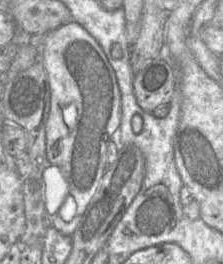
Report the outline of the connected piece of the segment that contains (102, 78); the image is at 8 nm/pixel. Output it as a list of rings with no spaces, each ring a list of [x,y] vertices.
[[[70,21],[57,29],[48,32],[42,42],[41,53],[43,56],[43,64],[45,71],[48,76],[49,87],[50,87],[50,99],[51,99],[51,106],[49,117],[46,123],[46,154],[47,158],[51,165],[57,166],[60,170],[62,175],[64,176],[65,180],[68,183],[69,187],[69,195],[71,195],[76,202],[76,213],[74,217],[70,221],[65,221],[61,218],[60,215],[54,214],[51,216],[51,225],[56,228],[59,232],[66,236],[72,236],[74,233],[78,223],[80,222],[87,206],[89,205],[92,197],[98,190],[103,175],[105,173],[105,160],[106,160],[106,151],[107,146],[110,141],[113,141],[118,135],[118,129],[121,123],[121,93],[119,90],[119,86],[117,83],[117,78],[115,75],[115,71],[110,65],[103,49],[99,45],[99,43],[78,23],[74,21]]]

